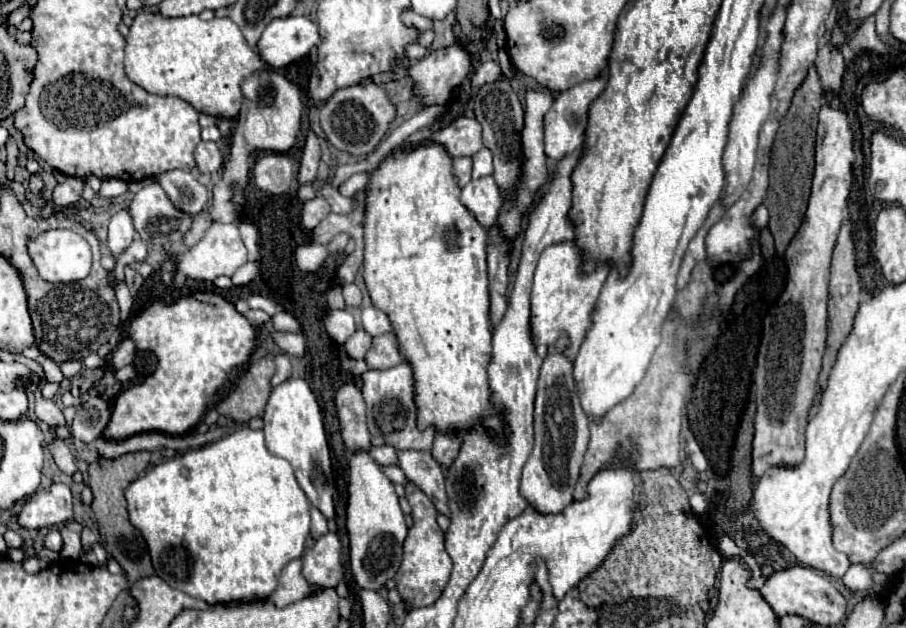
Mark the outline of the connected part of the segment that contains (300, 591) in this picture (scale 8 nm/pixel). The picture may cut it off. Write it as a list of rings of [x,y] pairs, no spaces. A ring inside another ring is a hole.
[[[300,559],[290,561],[282,569],[282,575],[278,579],[278,589],[266,601],[272,603],[274,607],[286,607],[290,603],[296,603],[296,601],[304,599],[310,593],[310,585],[306,583],[306,579],[302,579],[300,569],[302,569]]]

